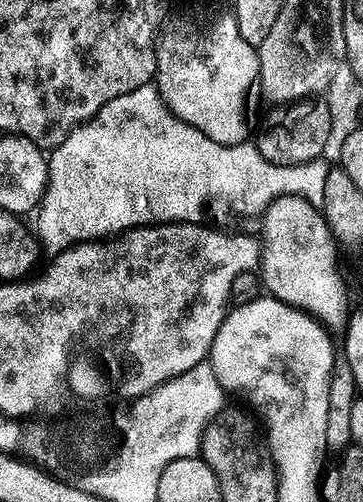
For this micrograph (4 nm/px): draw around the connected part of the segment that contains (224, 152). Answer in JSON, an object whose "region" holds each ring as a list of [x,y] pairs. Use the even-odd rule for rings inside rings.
{"region":[[[152,84],[139,86],[138,88],[134,88],[134,92],[126,92],[126,96],[118,96],[114,100],[110,100],[110,104],[106,104],[101,108],[91,120],[84,122],[81,126],[76,126],[74,132],[70,132],[70,136],[66,136],[66,140],[62,140],[62,144],[58,144],[56,149],[47,155],[47,159],[48,186],[44,189],[44,197],[41,198],[38,213],[35,215],[35,218],[37,218],[36,226],[34,225],[34,233],[39,245],[42,247],[43,253],[45,255],[48,254],[48,256],[61,254],[68,246],[76,246],[80,242],[95,242],[97,240],[111,238],[117,234],[123,234],[125,230],[131,230],[138,226],[155,226],[162,222],[200,222],[201,219],[203,219],[204,205],[206,205],[211,198],[218,198],[222,195],[240,214],[263,215],[272,201],[288,195],[305,198],[310,205],[320,208],[324,205],[326,178],[330,169],[329,163],[324,163],[324,160],[303,162],[302,164],[294,164],[293,166],[274,164],[270,160],[266,160],[266,156],[262,156],[262,152],[258,152],[256,145],[248,140],[234,144],[233,146],[220,144],[212,140],[210,136],[204,134],[202,131],[199,131],[198,128],[190,125],[190,123],[182,121],[178,115],[165,104],[164,98],[159,90]]]}

